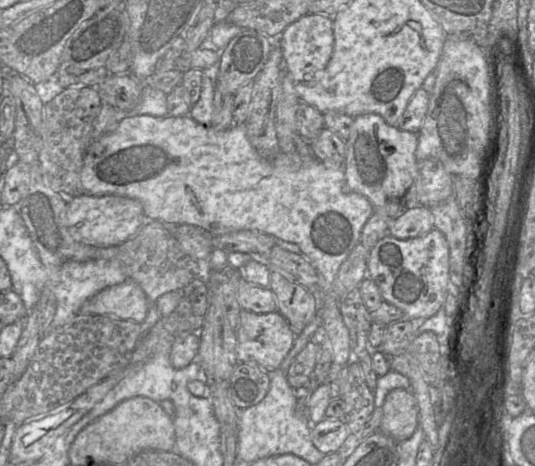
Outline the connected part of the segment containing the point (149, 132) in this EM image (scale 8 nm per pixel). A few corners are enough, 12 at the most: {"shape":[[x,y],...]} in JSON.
{"shape":[[122,119],[83,193],[210,236],[297,244],[333,363],[332,284],[375,209],[343,167],[264,157],[245,125]]}

